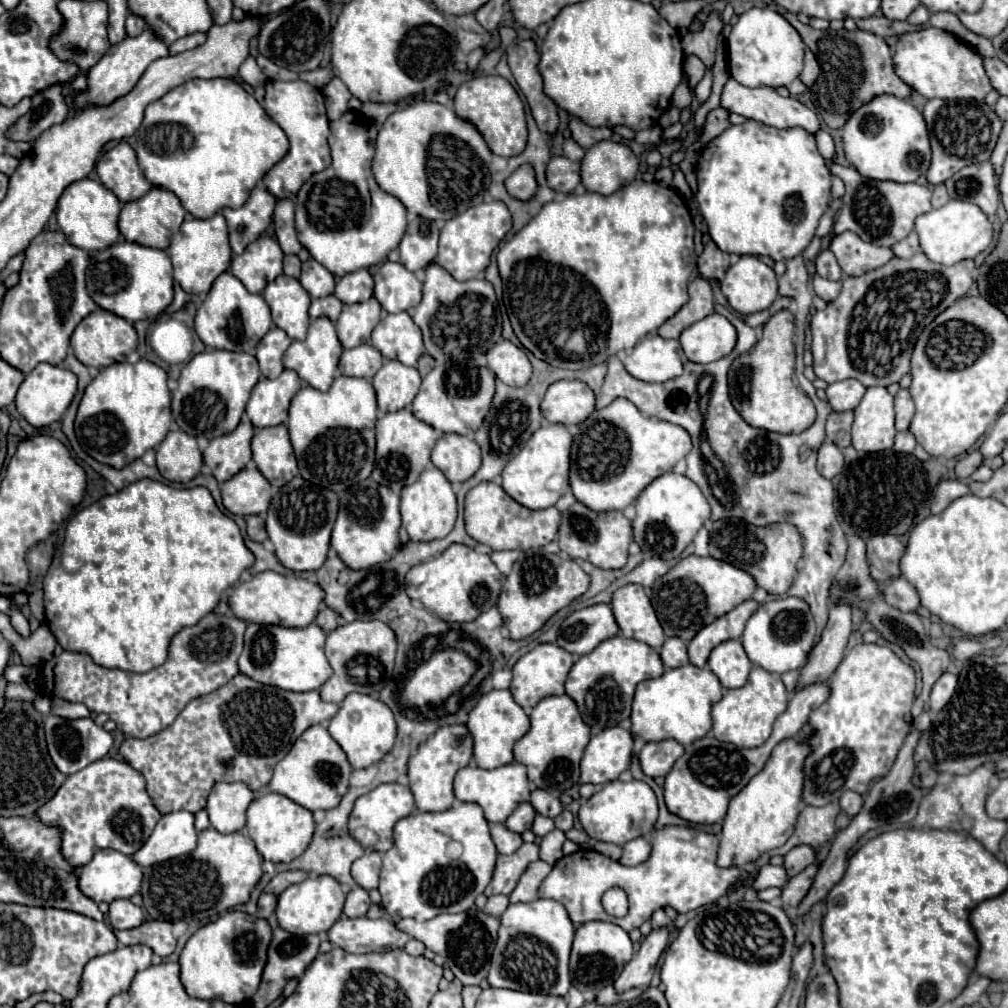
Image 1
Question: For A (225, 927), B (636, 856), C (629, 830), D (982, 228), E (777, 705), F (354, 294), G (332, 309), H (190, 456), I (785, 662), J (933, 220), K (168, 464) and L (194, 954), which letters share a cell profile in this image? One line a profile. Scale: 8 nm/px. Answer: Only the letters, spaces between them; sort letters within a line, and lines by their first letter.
A L
B
C
D J
E
F
G
H K
I

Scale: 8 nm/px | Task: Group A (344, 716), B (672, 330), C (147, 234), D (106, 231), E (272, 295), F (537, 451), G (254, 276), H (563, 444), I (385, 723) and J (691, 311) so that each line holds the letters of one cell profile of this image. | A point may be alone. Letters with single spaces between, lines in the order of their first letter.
A I
B J
C
D
E
F H
G

